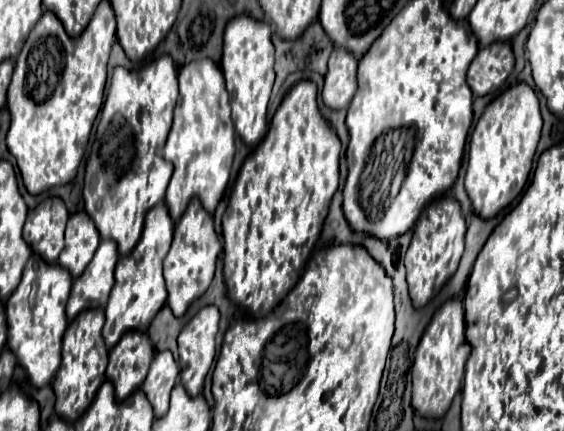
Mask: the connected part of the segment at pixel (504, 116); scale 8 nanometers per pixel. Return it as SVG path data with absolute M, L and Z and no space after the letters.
M525 82L511 86L485 108L471 134L469 166L465 176L465 190L473 212L479 218L495 218L517 196L521 196L533 168L541 126L543 120L539 112L539 98Z

